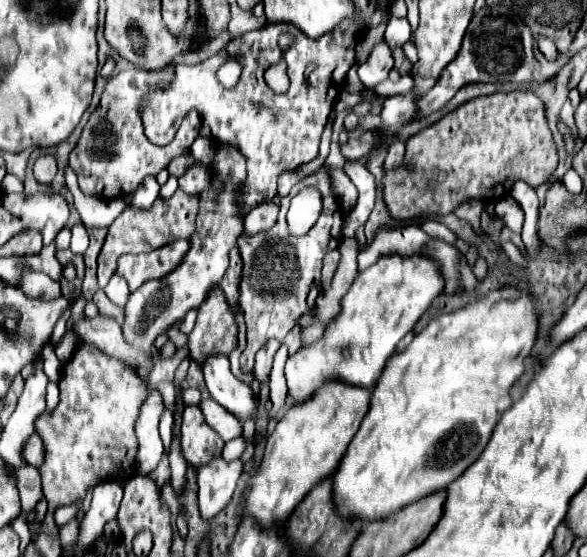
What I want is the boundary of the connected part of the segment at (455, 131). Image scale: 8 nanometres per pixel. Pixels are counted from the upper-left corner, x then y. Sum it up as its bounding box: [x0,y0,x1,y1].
[382,91,558,221]

